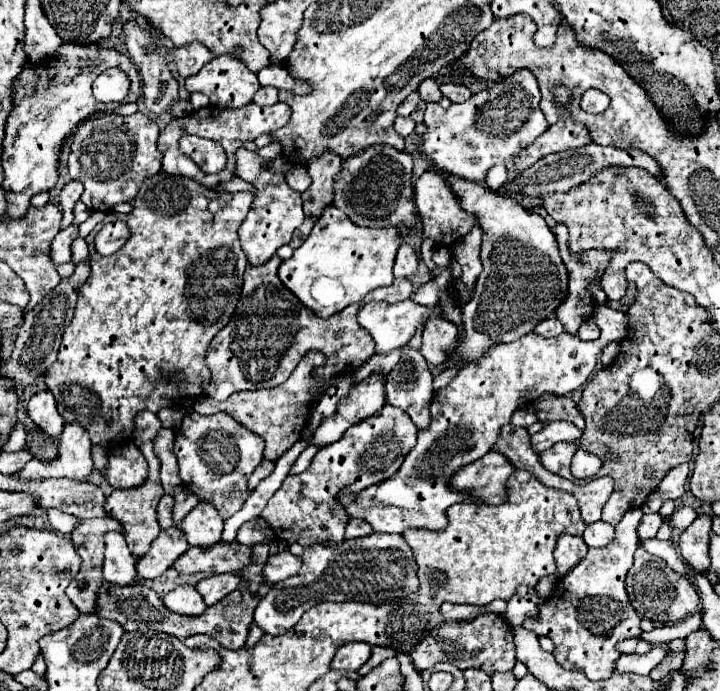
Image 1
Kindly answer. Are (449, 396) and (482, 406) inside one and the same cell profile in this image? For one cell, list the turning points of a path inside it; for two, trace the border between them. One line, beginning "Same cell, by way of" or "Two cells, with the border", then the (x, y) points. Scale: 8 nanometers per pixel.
Same cell, by way of (466, 401)

